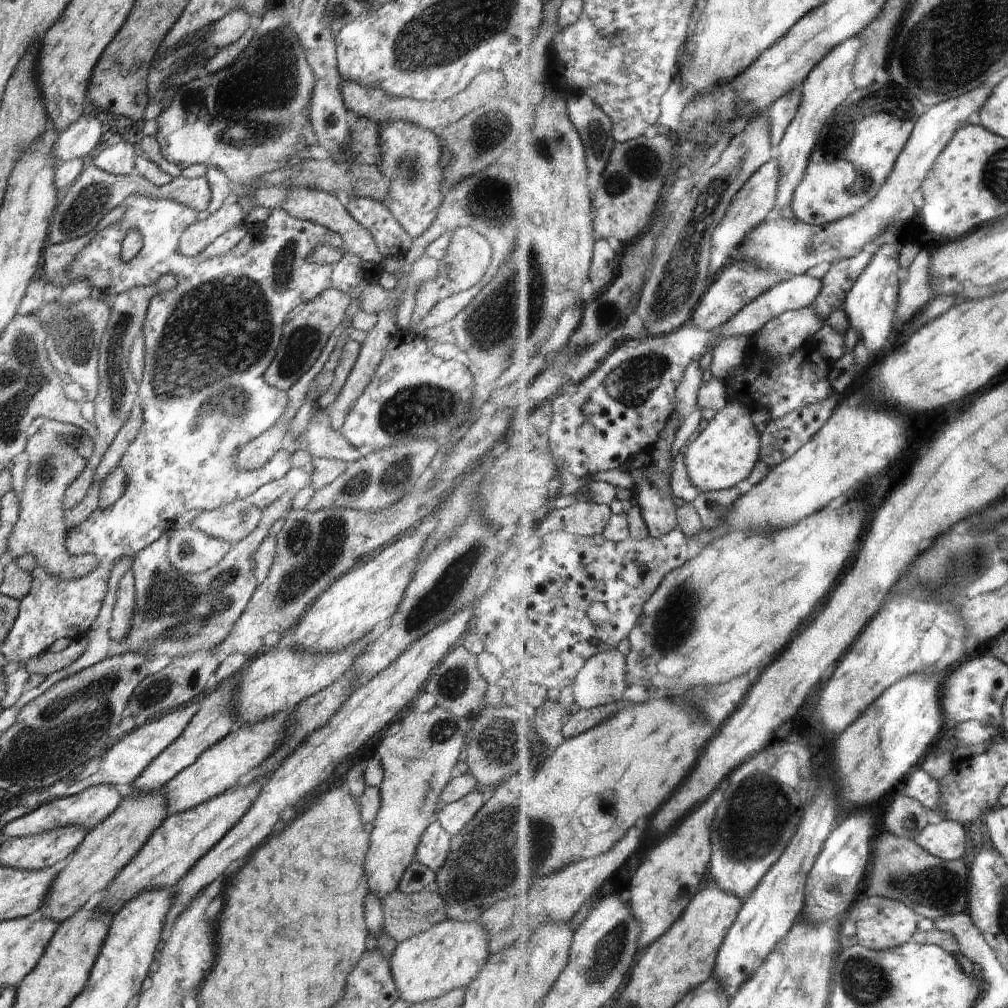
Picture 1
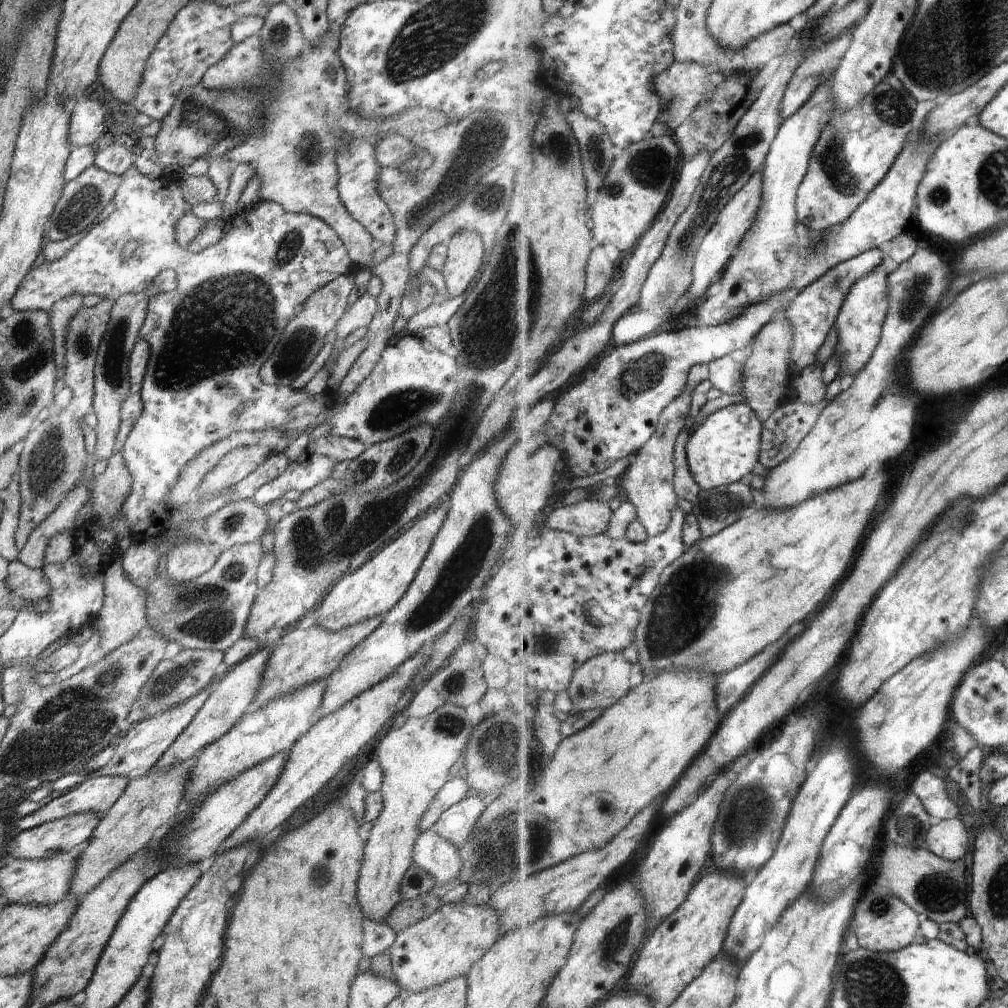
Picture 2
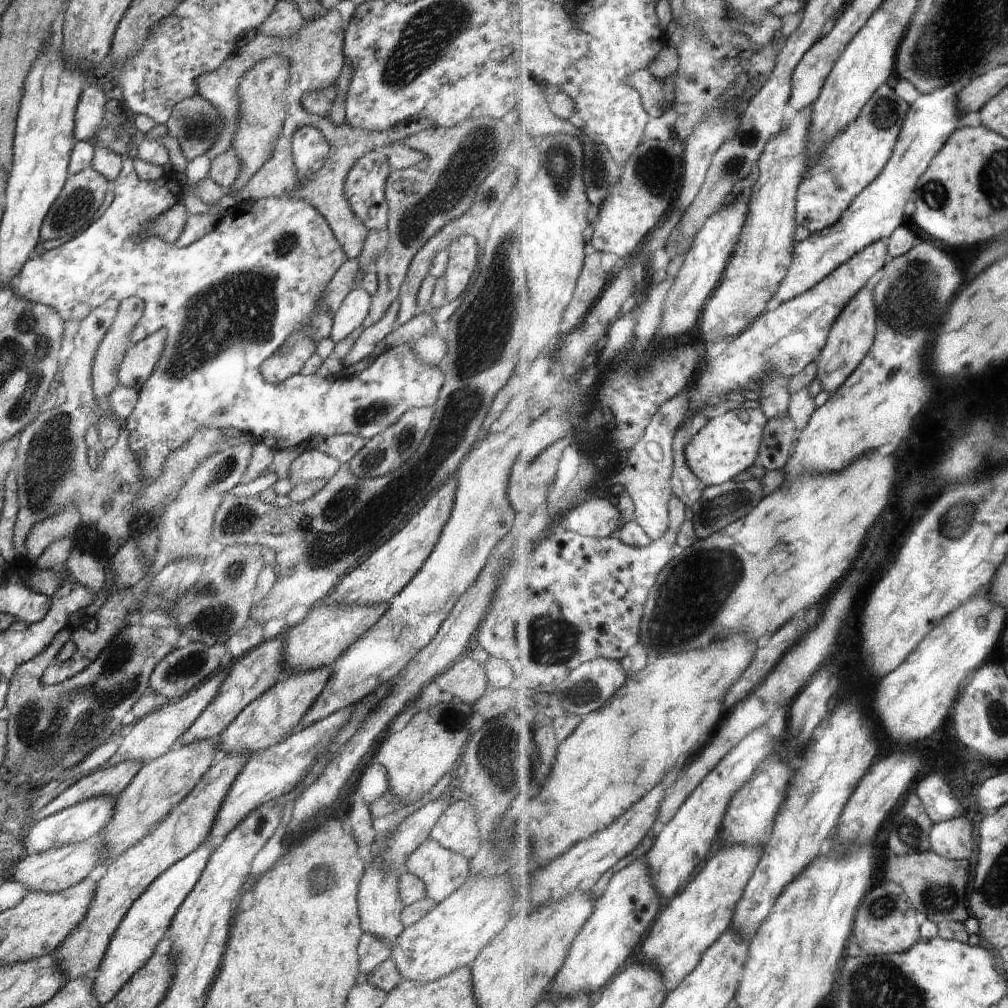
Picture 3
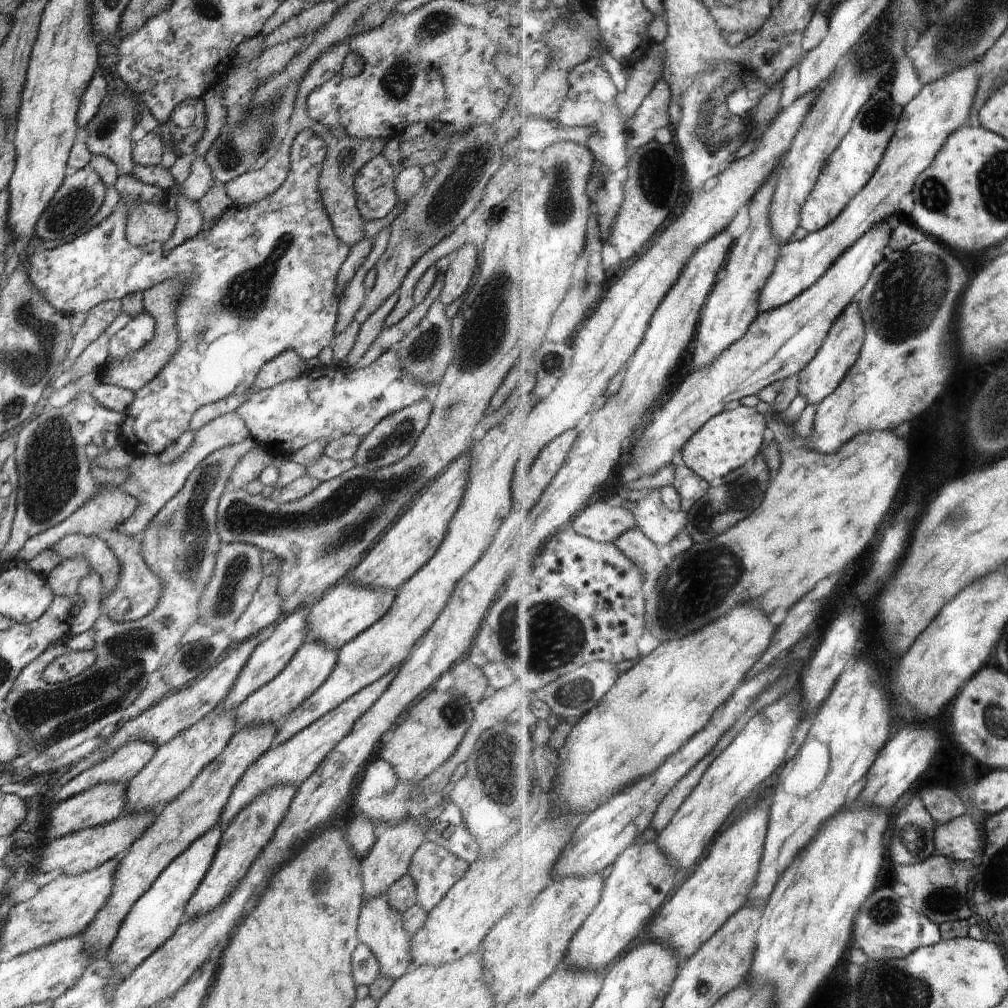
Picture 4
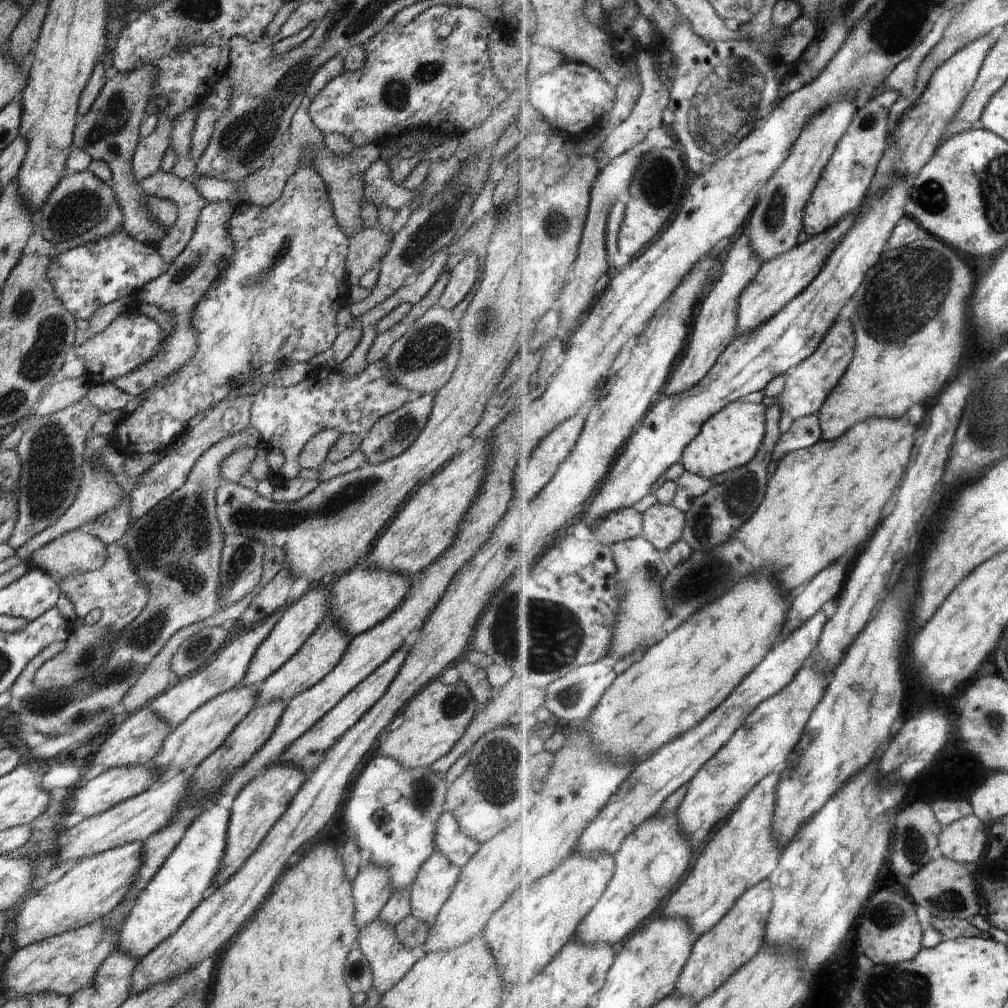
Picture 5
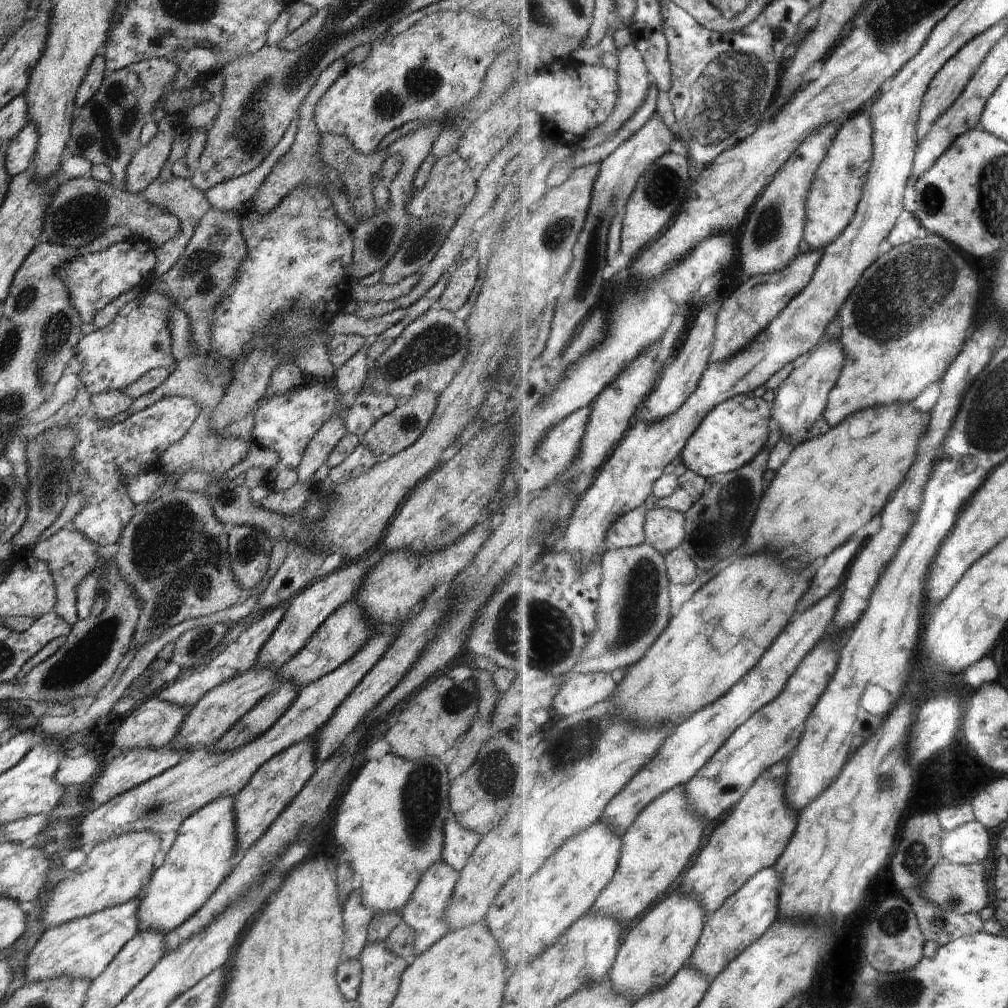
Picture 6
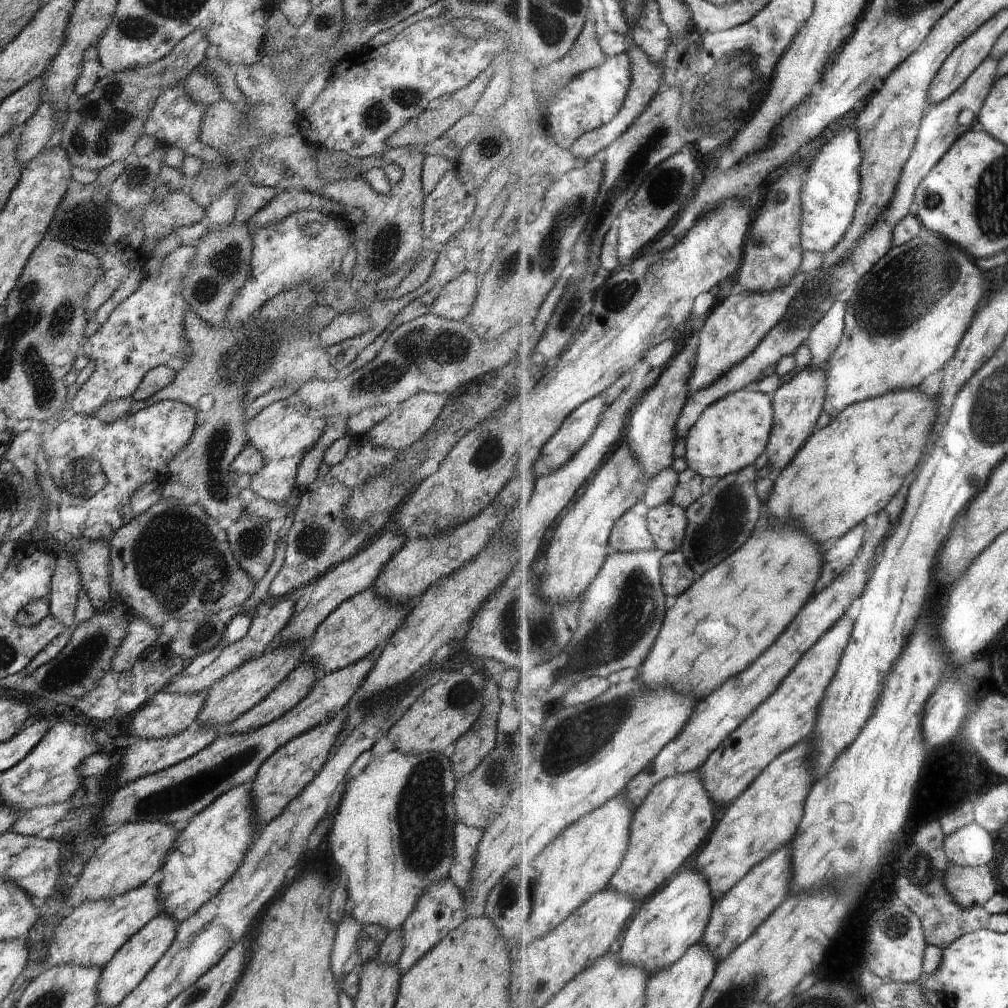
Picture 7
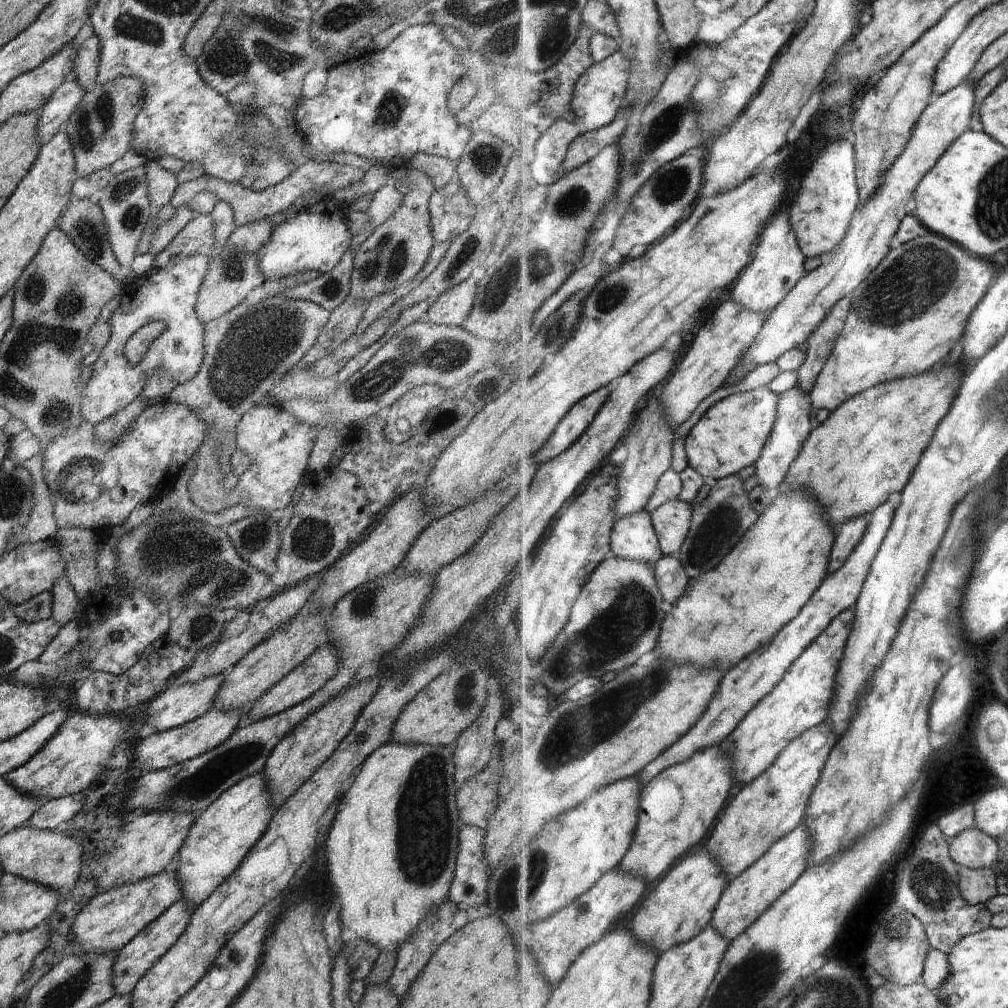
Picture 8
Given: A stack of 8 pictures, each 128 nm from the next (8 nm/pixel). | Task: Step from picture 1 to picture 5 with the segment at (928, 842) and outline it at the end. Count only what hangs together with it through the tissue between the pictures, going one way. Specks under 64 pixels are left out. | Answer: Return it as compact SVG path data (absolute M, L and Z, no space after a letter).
M974 812L943 830L940 854L960 862L976 863L986 852L986 842L986 826Z

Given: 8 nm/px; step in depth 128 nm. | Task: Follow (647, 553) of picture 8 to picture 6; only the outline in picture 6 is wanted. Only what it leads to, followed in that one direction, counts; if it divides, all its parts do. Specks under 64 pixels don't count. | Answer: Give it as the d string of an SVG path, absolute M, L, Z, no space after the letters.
M642 507L624 515L608 535L610 547L624 548L640 546L647 542L647 514L649 511Z

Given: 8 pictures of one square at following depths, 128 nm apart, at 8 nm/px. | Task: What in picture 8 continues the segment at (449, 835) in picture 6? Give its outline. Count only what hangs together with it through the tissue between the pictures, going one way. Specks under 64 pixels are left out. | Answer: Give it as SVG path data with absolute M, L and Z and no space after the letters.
M461 823L459 828L455 876L448 899L464 912L487 902L490 868L483 853L485 834L484 829L468 824Z

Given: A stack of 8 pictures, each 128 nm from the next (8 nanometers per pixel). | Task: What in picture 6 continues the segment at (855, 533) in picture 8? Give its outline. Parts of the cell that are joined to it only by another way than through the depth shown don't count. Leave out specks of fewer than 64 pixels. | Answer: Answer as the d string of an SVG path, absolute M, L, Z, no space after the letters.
M852 540L844 548L836 550L832 556L828 556L828 562L820 568L812 588L808 588L808 596L804 596L804 600L800 602L800 614L808 612L810 608L814 608L814 604L818 604L820 600L843 587L851 567L861 552L862 542Z

